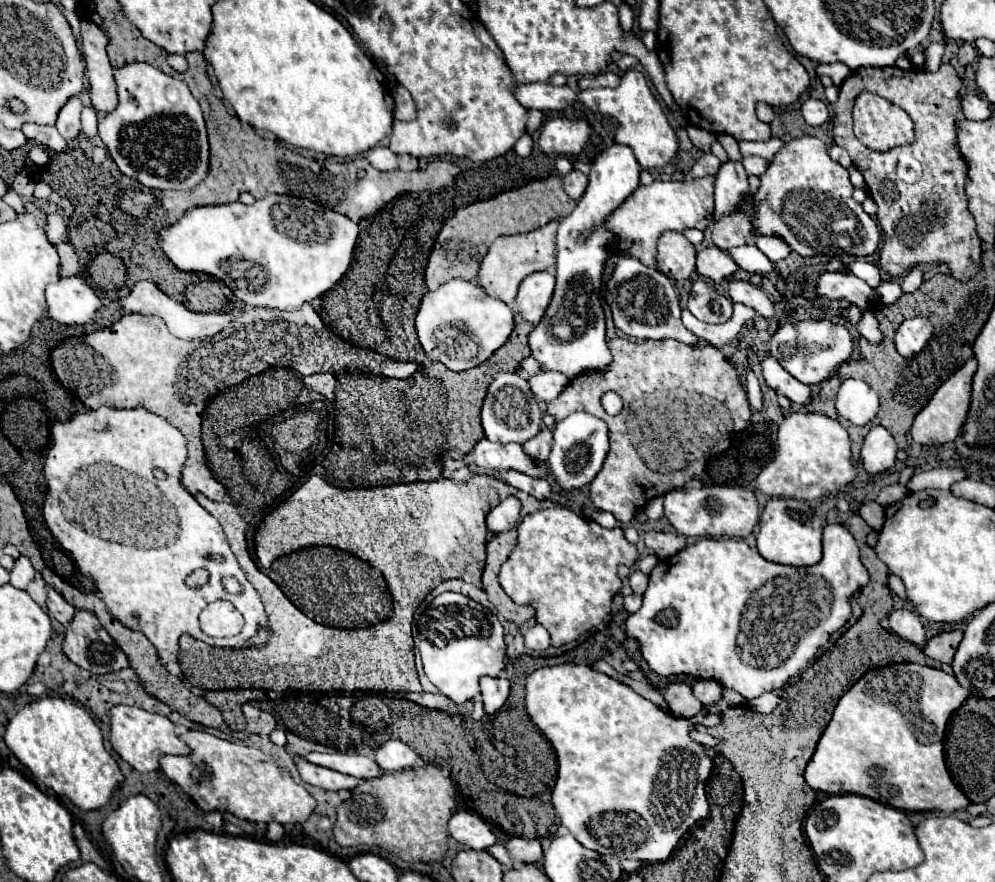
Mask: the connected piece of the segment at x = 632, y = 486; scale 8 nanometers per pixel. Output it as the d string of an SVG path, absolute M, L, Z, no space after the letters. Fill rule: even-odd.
M620 337L620 339L612 339L608 347L614 355L614 361L608 367L608 371L576 377L560 393L560 397L548 403L546 411L556 419L556 423L574 411L586 411L592 413L594 417L600 417L608 425L610 451L600 469L600 475L590 485L590 501L594 503L596 509L612 513L620 523L628 523L634 519L634 513L642 509L650 499L660 497L672 489L680 489L684 483L702 475L708 457L728 449L732 435L740 433L748 425L750 405L746 393L740 391L741 370L712 345L708 345L706 349L694 349L676 339L634 343L630 339ZM606 391L618 393L624 403L624 409L614 417L608 415L600 403Z

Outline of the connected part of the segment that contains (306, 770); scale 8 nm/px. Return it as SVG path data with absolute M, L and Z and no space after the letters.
M296 757L296 767L298 767L302 781L310 783L314 787L340 791L340 789L354 789L360 783L360 779L356 779L356 777L350 777L350 775L308 763L304 757Z

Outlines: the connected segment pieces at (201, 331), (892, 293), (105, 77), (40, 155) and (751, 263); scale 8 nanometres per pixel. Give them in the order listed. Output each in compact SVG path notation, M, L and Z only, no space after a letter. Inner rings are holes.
M140 281L134 285L132 293L128 293L124 299L120 299L120 305L130 313L148 313L148 315L156 315L160 319L164 319L164 323L168 325L170 333L178 339L184 339L184 341L192 341L192 339L206 339L206 337L212 337L216 333L220 333L230 321L232 317L228 313L196 313L196 311L190 311L186 309L182 303L170 299L166 293L162 293L152 281Z
M888 279L888 281L884 281L884 283L876 289L876 295L878 295L880 305L894 305L894 303L900 299L902 289L900 289L898 281Z
M82 19L80 23L82 33L82 51L86 59L86 71L90 81L90 99L94 109L100 113L110 113L118 105L114 71L106 53L108 35L96 23Z
M34 146L29 151L30 159L37 165L42 167L49 166L49 155L41 146Z
M742 245L742 247L732 247L728 249L728 253L732 255L732 259L738 263L740 269L748 271L748 273L762 273L762 275L770 275L774 271L772 261L762 255L762 251L756 245Z

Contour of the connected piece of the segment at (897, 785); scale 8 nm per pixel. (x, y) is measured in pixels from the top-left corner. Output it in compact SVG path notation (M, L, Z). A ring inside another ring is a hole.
M894 663L894 665L886 665L886 667L878 667L878 669L872 669L868 671L854 687L850 687L850 691L838 701L836 709L834 709L834 715L828 723L828 727L824 729L818 745L816 745L816 751L810 759L810 763L806 765L806 771L804 771L804 779L806 783L814 789L814 791L824 791L824 793L856 793L856 795L864 795L864 797L870 797L874 801L880 801L884 805L890 805L890 807L896 807L896 809L902 809L902 811L944 811L944 813L954 813L958 809L964 809L970 801L966 799L966 795L952 783L950 775L948 775L948 769L946 769L946 763L944 763L944 729L946 729L946 723L950 719L950 715L968 699L970 691L964 689L954 675L948 675L940 669L932 669L932 667L922 667L922 665L916 665L916 663ZM912 693L918 693L916 695L916 703L918 703L918 711L912 711Z

